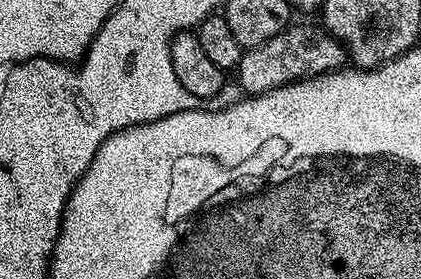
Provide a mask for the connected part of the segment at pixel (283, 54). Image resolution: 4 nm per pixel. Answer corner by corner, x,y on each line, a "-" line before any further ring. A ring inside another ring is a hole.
291,23
284,31
280,31
280,35
274,35
272,39
268,39
268,43
245,50
236,70
238,85
243,89
241,92
246,95
267,93
273,89
291,85
294,81
302,81
306,77
319,77
321,73
333,73
343,68
348,61
346,49
331,33
326,32
325,28
315,25

